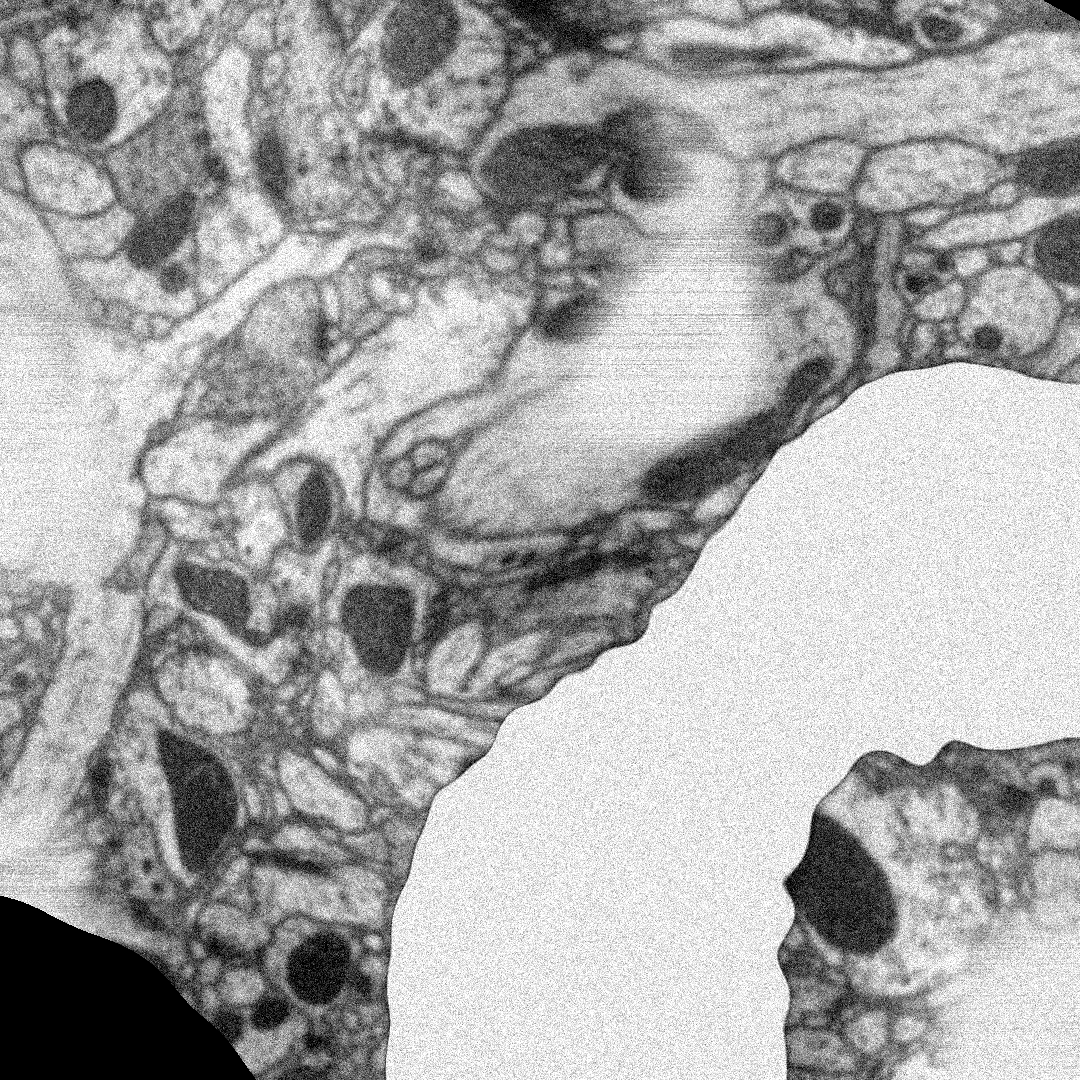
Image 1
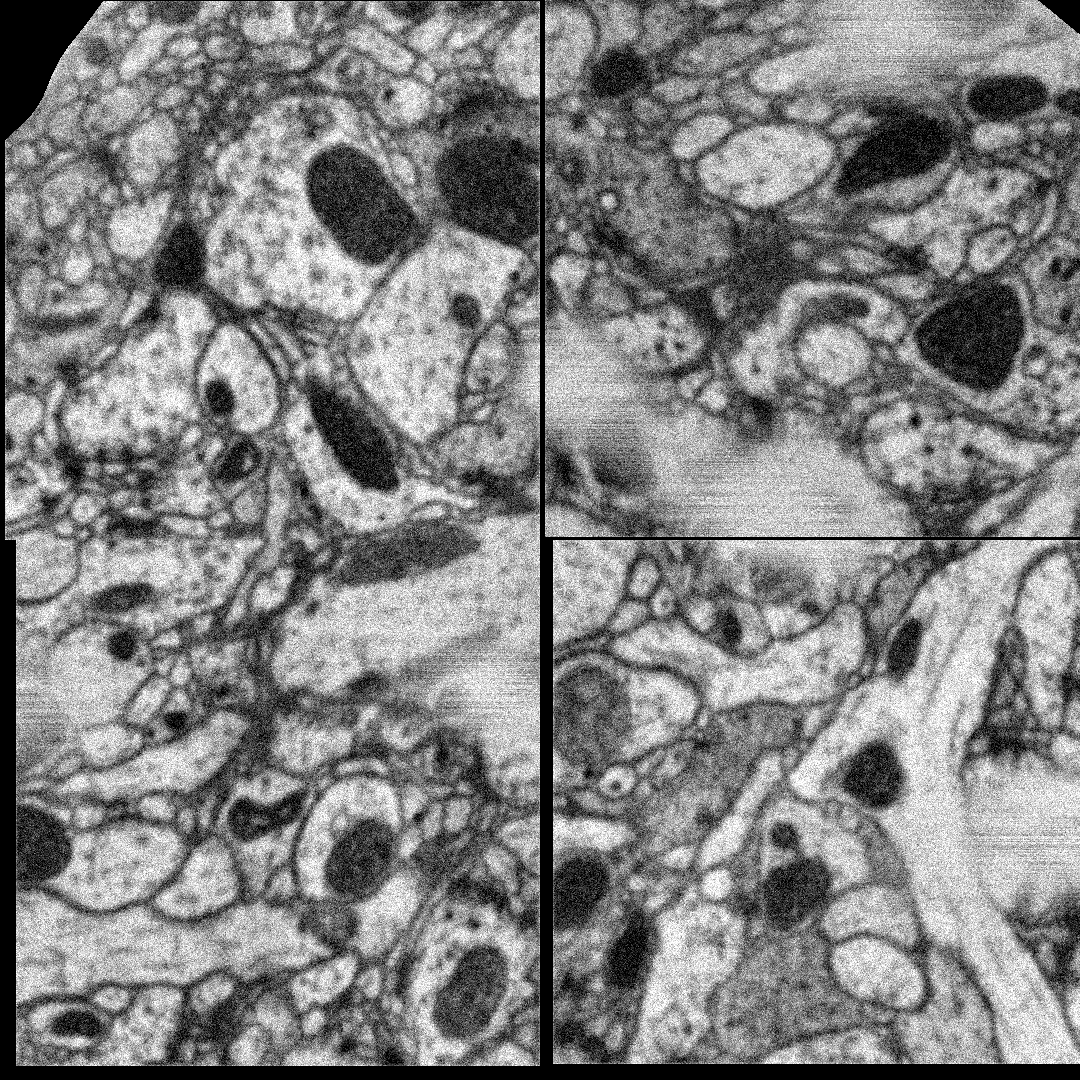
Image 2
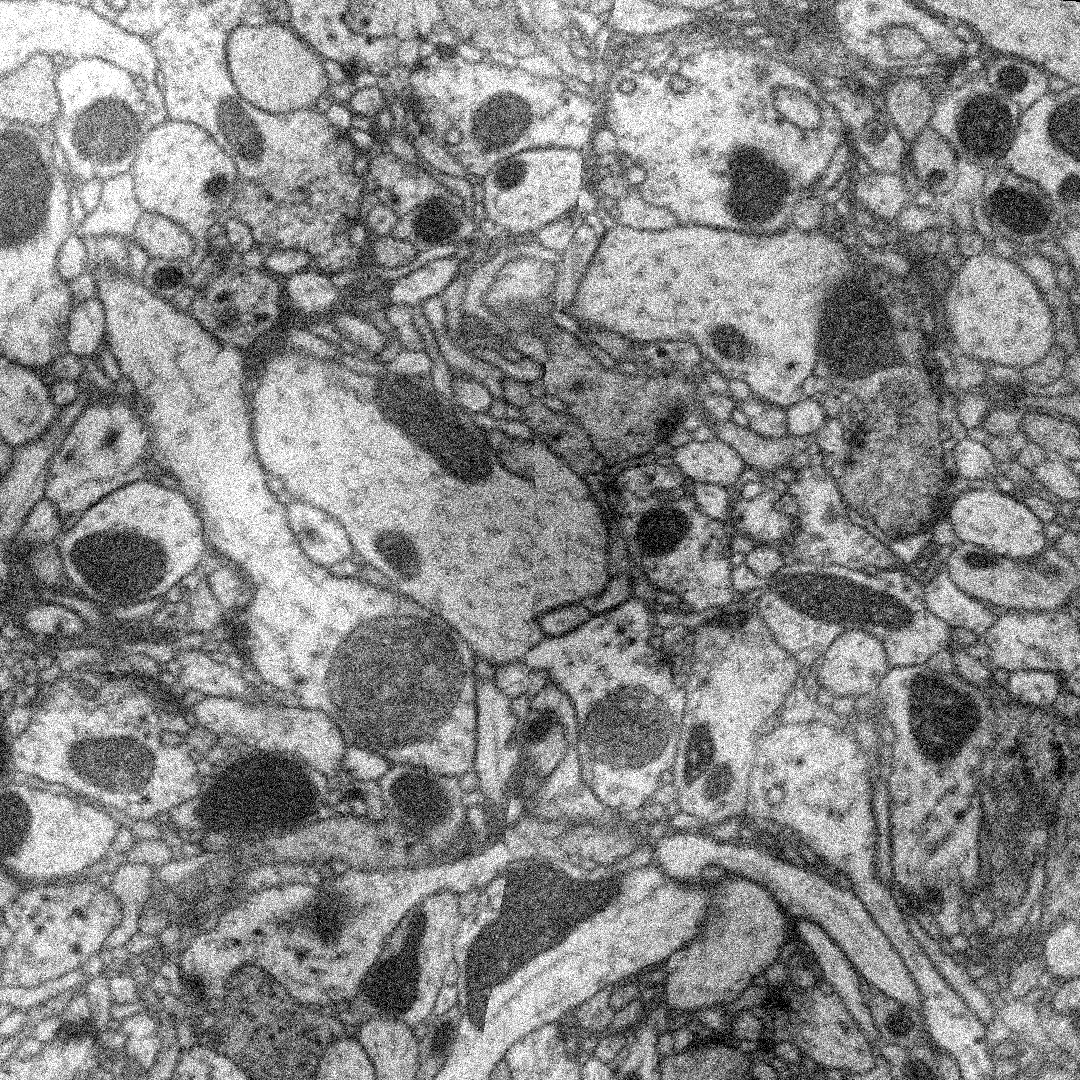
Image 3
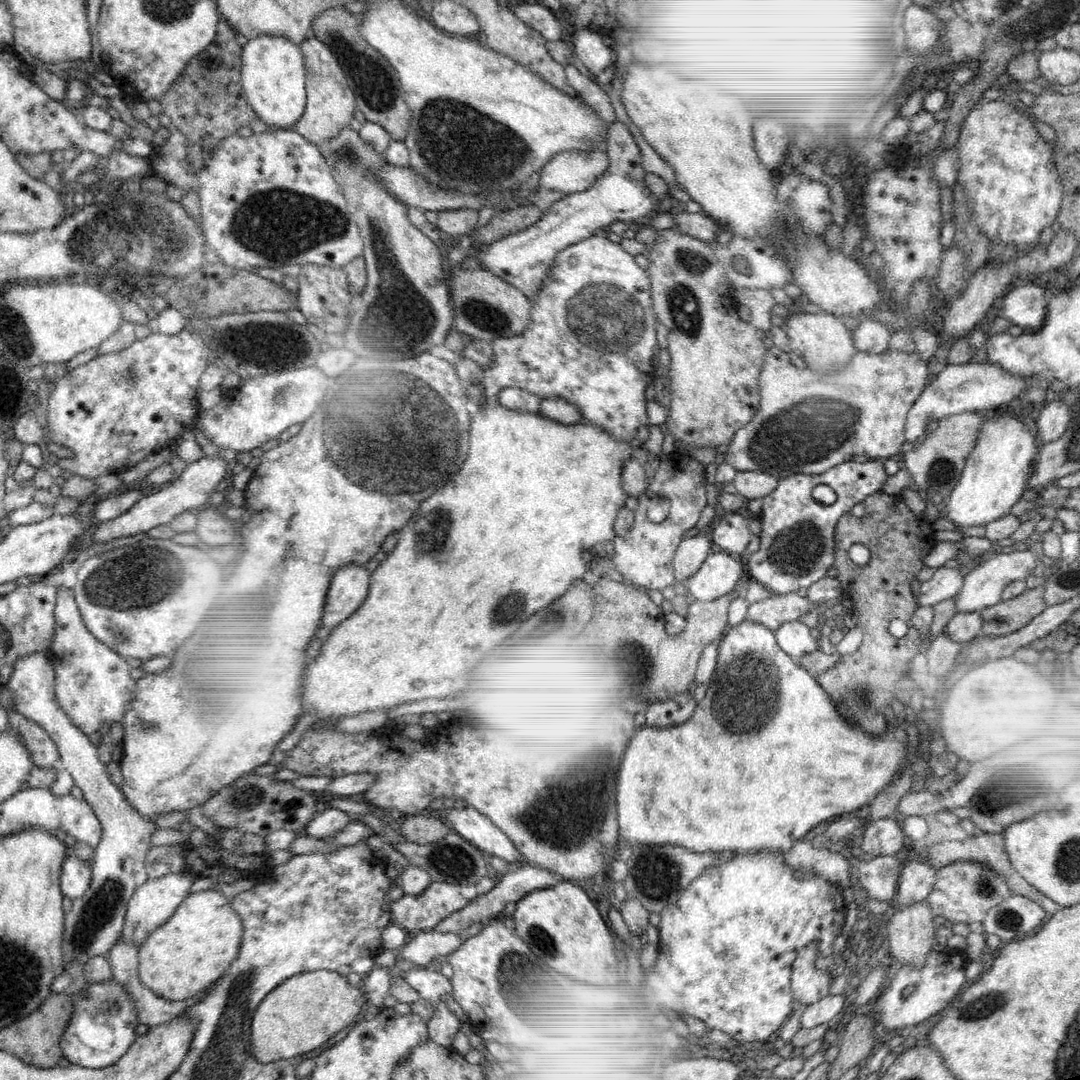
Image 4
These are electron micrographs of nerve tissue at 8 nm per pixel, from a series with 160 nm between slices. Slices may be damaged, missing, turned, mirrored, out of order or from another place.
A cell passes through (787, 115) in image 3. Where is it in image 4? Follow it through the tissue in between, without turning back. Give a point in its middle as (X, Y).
(809, 986)

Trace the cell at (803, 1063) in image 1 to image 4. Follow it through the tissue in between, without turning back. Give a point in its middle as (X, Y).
(911, 934)

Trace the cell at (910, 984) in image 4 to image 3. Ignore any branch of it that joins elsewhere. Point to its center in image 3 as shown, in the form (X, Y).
(868, 10)

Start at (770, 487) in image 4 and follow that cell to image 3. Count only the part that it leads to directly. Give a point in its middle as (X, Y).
(765, 561)

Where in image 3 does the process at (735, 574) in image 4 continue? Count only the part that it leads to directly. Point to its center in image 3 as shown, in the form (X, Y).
(715, 464)

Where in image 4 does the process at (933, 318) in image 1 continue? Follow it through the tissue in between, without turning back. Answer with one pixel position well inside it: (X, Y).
(155, 900)

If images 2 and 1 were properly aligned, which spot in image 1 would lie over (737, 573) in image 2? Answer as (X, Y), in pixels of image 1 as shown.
(298, 520)

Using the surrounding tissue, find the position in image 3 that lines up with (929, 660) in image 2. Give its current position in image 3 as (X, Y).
(607, 914)

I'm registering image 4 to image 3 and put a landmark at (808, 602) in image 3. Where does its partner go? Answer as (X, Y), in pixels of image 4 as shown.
(789, 430)

